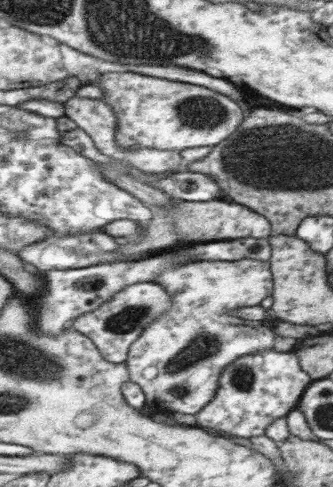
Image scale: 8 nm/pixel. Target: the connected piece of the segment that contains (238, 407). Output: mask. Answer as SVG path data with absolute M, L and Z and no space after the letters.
M274 348L258 351L255 354L242 355L223 368L219 379L219 389L215 397L197 414L198 427L224 431L235 437L252 438L263 435L268 425L276 419L285 417L298 405L305 389L312 383L305 373L295 350L277 352Z

